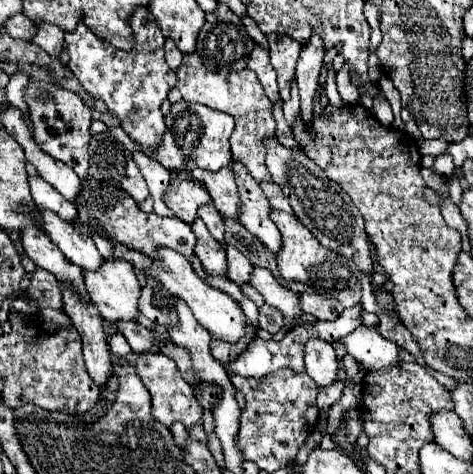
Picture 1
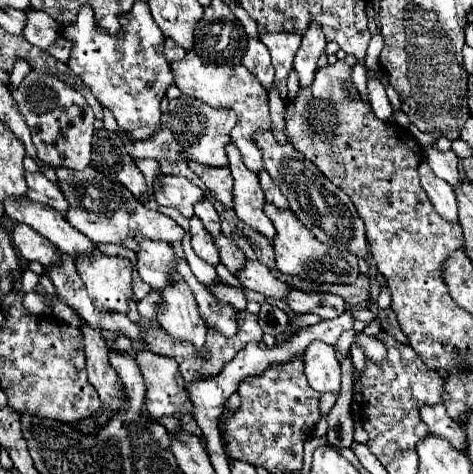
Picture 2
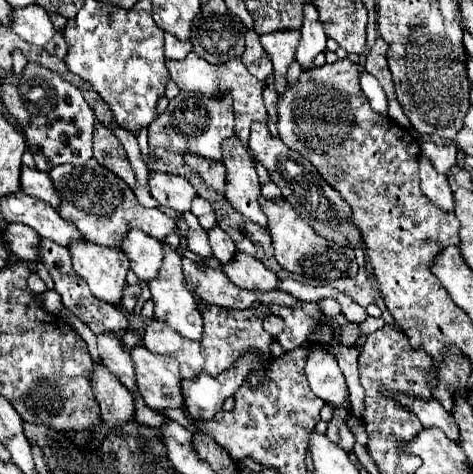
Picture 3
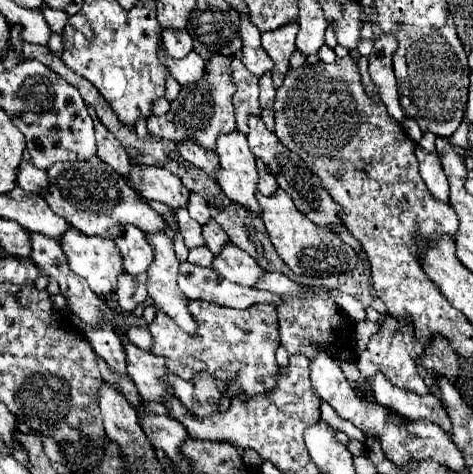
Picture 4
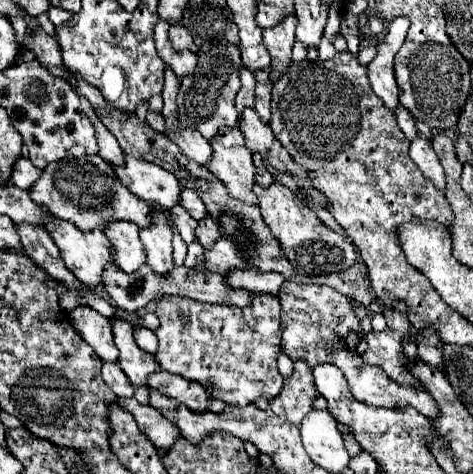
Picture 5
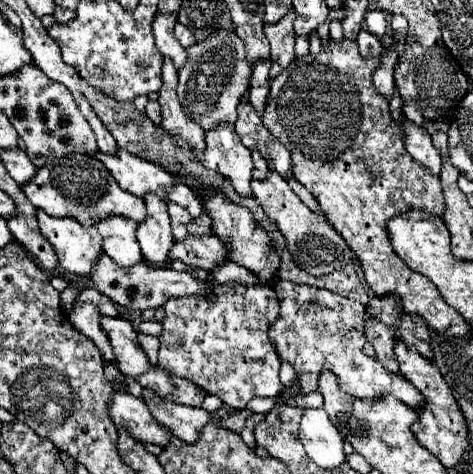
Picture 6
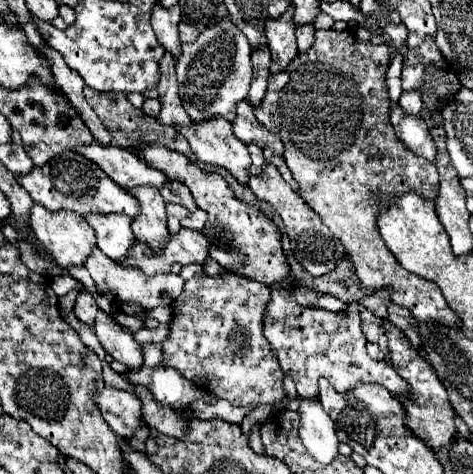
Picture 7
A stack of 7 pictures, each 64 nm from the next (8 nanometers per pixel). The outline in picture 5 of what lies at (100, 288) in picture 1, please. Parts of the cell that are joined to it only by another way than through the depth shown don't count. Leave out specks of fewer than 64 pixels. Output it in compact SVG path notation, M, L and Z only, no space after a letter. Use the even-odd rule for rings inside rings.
M58 220L56 224L52 224L52 228L46 228L50 232L50 236L54 238L56 246L60 248L60 254L64 258L64 264L70 268L70 272L84 284L88 284L88 288L98 290L104 288L102 282L102 274L106 270L108 264L114 264L114 252L112 252L112 244L110 240L104 236L104 232L96 230L96 232L82 232L78 230L72 222L66 220Z

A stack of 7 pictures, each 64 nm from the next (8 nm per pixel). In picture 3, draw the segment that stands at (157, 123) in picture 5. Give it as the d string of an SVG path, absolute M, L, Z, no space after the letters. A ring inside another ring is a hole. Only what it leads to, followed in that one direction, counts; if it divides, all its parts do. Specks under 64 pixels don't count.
M180 92L170 100L170 106L160 114L148 130L148 148L176 150L180 154L196 154L212 162L222 162L222 142L232 136L234 112L230 100L208 100L206 96L196 96L194 92Z

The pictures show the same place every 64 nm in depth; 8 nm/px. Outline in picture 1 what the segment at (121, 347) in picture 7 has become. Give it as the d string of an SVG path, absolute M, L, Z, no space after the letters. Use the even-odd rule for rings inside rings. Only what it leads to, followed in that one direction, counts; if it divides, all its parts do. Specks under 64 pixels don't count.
M148 354L148 356L140 356L138 362L136 362L136 374L142 378L144 386L148 388L150 396L152 396L152 416L164 424L164 426L172 426L176 422L184 424L186 428L192 428L192 426L202 426L202 416L204 416L204 410L202 406L198 404L196 400L196 394L194 394L194 388L180 376L178 368L176 368L176 362L164 354Z

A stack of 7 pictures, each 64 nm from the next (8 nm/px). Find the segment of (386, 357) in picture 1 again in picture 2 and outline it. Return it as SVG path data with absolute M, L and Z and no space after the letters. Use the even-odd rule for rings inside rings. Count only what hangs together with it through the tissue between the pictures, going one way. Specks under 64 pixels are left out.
M358 332L354 336L354 346L358 346L364 352L364 356L376 364L380 364L388 354L388 348L382 340L378 340L376 336L368 336L364 332Z

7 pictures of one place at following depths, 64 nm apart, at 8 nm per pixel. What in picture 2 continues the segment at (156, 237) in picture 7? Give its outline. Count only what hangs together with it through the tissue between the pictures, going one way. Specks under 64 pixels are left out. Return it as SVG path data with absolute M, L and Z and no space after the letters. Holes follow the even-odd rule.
M176 284L172 288L162 290L164 302L158 312L160 326L176 340L186 340L196 346L200 352L206 344L208 326L200 320L196 312L196 302L192 300L192 292L184 288L184 284Z

